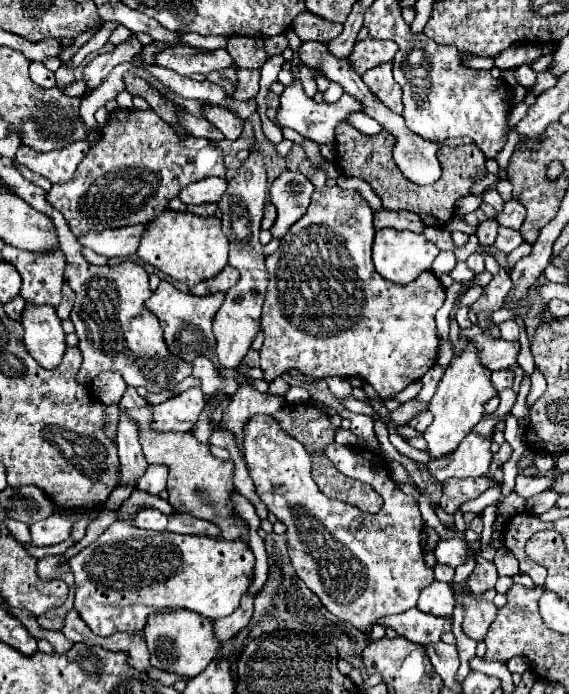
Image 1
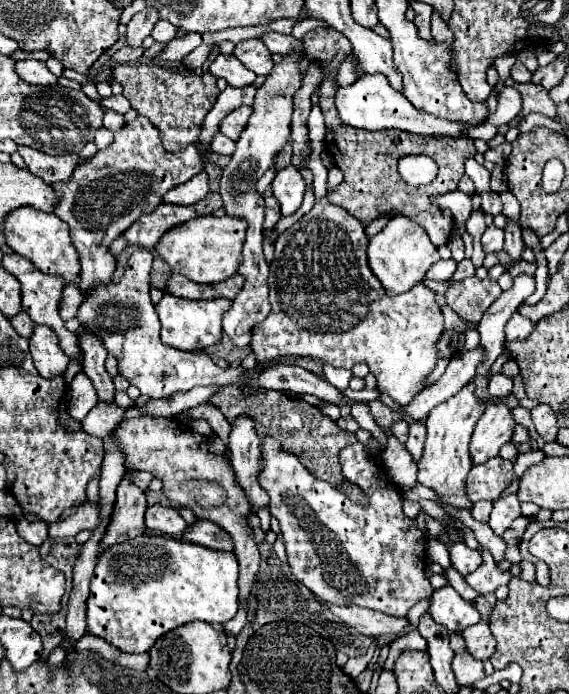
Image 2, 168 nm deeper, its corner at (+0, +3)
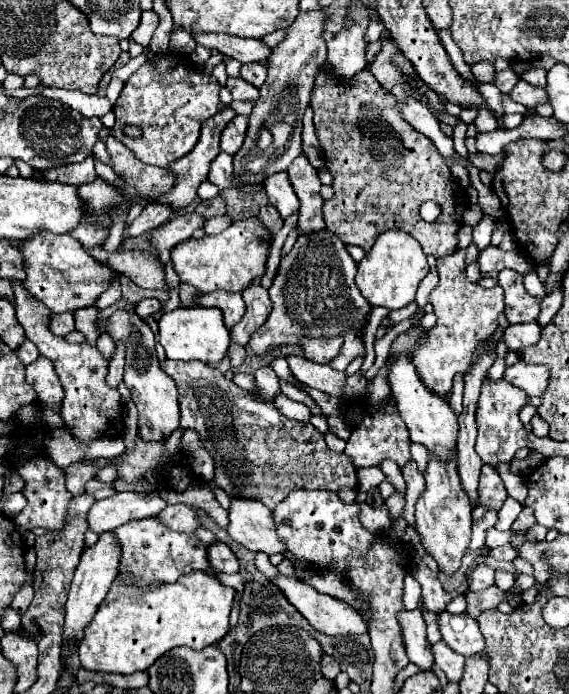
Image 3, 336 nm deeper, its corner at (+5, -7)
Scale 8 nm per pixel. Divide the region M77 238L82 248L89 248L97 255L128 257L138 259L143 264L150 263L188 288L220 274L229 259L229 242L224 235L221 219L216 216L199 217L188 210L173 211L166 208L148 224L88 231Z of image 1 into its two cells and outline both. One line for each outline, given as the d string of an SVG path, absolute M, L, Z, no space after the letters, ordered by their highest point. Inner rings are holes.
M166 208L155 220L144 224L143 236L134 259L143 264L150 263L165 275L170 275L191 288L224 270L229 259L229 242L218 217L199 217L188 210L173 211Z
M144 224L88 231L77 236L82 248L89 248L104 257L134 258L143 236Z

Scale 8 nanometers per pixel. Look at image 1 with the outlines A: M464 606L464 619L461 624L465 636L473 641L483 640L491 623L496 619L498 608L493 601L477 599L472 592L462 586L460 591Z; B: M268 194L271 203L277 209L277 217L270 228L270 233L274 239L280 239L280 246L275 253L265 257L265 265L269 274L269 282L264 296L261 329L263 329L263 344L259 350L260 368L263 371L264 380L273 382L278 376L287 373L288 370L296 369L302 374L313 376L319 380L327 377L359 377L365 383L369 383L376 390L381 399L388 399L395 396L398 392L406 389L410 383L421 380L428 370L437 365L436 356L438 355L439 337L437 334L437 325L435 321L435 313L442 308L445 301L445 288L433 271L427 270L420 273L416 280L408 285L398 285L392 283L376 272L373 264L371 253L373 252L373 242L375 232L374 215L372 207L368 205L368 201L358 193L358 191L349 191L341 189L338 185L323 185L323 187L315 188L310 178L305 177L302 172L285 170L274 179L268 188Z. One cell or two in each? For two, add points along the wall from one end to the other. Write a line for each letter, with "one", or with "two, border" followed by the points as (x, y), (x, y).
A: one
B: two, border (315, 188), (305, 212), (289, 227), (281, 240)

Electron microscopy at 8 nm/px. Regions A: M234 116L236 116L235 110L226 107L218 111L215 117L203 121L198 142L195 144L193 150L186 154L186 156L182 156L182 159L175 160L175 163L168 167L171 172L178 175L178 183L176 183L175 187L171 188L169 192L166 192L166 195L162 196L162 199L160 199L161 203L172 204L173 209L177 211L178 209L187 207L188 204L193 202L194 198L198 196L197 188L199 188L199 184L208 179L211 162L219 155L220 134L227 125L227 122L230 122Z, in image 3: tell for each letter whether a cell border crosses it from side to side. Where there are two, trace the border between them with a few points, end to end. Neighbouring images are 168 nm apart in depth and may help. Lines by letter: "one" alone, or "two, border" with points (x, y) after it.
A: one

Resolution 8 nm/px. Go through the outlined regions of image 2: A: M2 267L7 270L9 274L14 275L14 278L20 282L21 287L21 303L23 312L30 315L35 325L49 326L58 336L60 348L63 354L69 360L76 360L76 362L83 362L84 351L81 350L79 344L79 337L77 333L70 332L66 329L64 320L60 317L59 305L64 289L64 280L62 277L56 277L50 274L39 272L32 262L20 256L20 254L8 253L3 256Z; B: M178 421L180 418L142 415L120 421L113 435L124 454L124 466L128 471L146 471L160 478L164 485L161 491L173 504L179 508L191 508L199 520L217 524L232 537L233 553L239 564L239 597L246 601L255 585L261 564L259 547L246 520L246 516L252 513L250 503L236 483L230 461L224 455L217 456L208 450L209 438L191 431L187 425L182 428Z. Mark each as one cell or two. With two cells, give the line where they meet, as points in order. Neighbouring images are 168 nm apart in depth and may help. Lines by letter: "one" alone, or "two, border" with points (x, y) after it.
A: one
B: one

